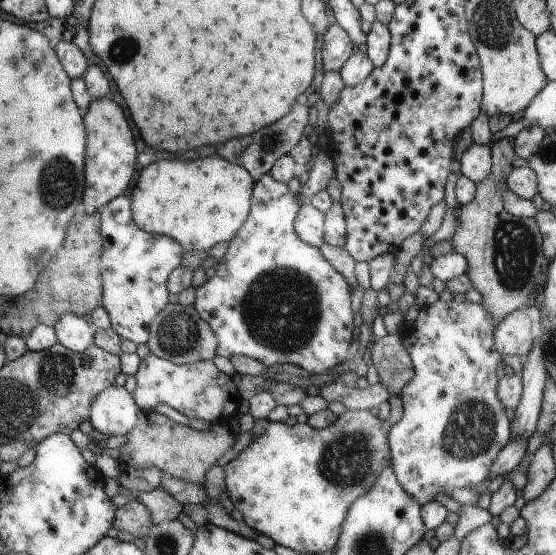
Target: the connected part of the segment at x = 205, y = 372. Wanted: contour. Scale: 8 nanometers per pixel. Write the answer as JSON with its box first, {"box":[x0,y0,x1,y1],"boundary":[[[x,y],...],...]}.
{"box":[133,354,242,424],"boundary":[[[149,354],[141,360],[141,365],[134,376],[137,387],[133,394],[141,411],[155,410],[157,405],[165,403],[189,419],[201,419],[211,424],[225,424],[239,414],[242,397],[233,379],[223,375],[213,365],[213,360],[177,365],[155,354]]]}

